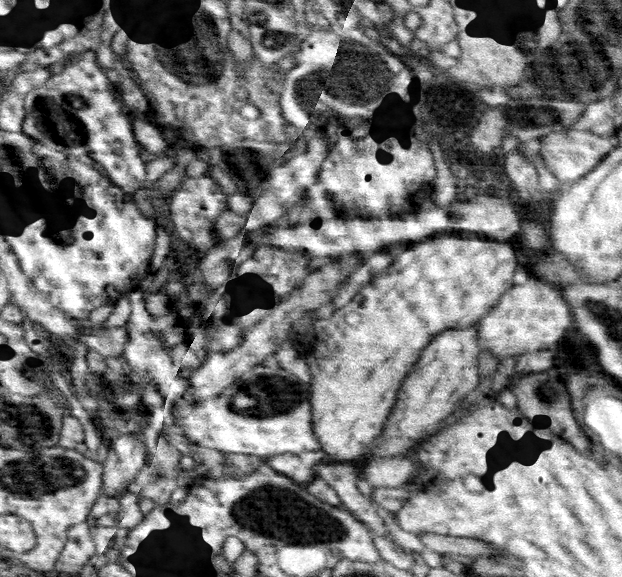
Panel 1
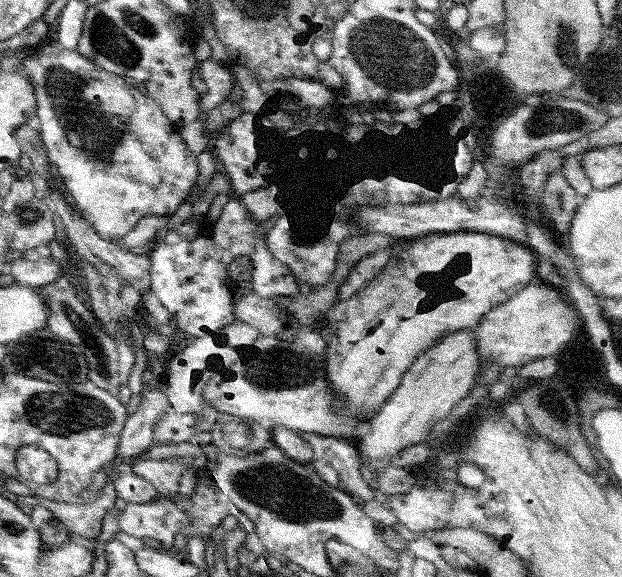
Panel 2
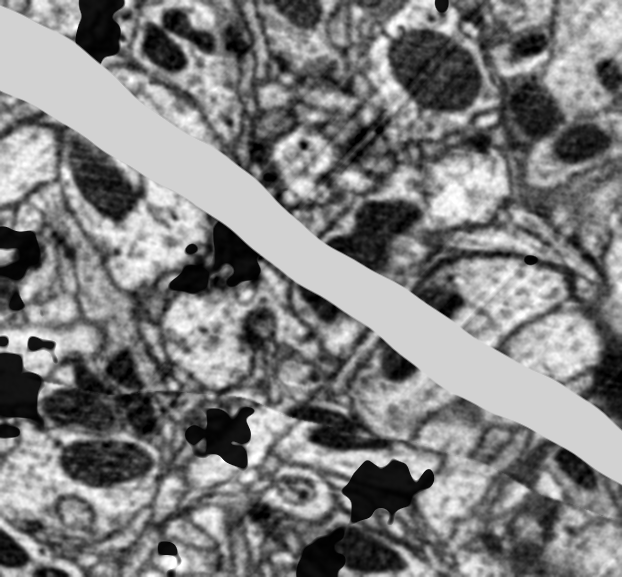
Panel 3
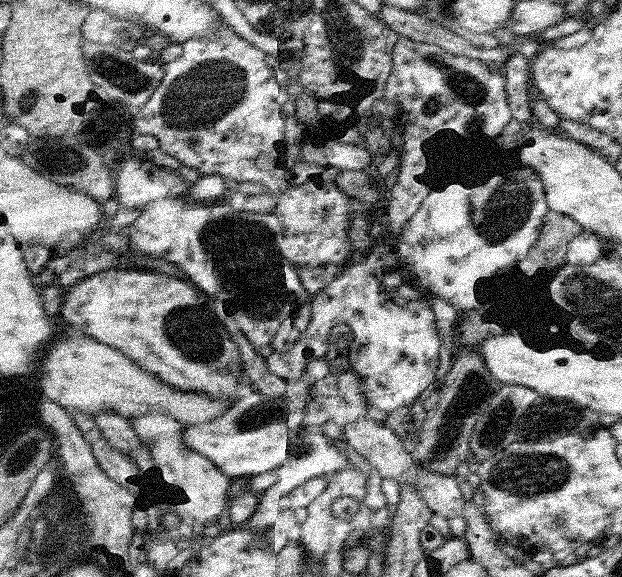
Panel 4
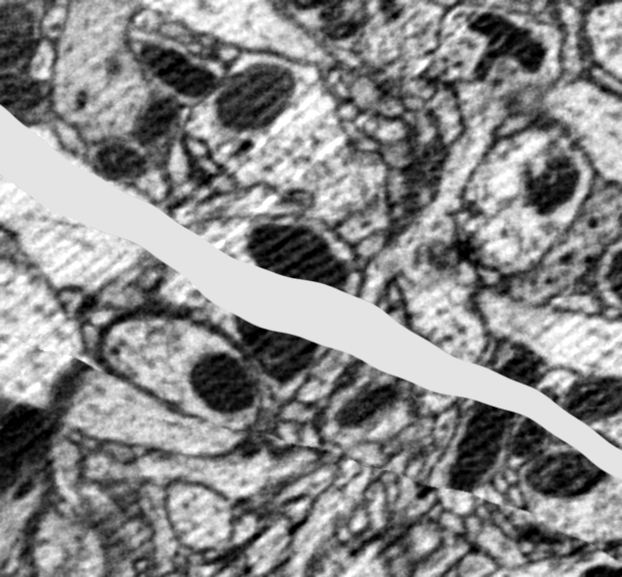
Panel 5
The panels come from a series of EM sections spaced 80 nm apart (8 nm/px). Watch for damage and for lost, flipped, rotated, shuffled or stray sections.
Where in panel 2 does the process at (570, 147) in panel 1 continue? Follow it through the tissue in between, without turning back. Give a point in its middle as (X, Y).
(612, 165)

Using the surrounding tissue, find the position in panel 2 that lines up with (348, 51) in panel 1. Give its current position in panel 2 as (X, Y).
(392, 34)

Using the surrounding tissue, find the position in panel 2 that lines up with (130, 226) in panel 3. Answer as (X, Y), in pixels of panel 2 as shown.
(112, 171)

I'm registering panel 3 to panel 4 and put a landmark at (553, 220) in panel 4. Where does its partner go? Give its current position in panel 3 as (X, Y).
(56, 191)

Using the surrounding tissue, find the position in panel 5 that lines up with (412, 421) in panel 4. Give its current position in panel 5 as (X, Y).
(444, 427)

